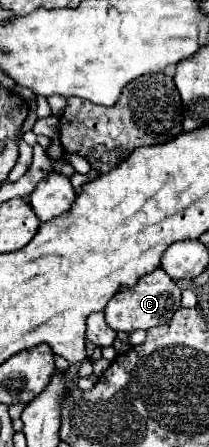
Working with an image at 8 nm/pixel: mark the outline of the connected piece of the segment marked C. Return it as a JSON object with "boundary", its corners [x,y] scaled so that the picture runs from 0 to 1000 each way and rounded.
{"boundary":[[[742,602],[684,615],[646,642],[589,642],[579,651],[560,651],[560,660],[541,660],[541,669],[502,687],[502,714],[541,740],[589,745],[636,745],[656,736],[703,740],[751,727],[789,727],[856,687],[866,687],[866,647],[780,602]]]}

